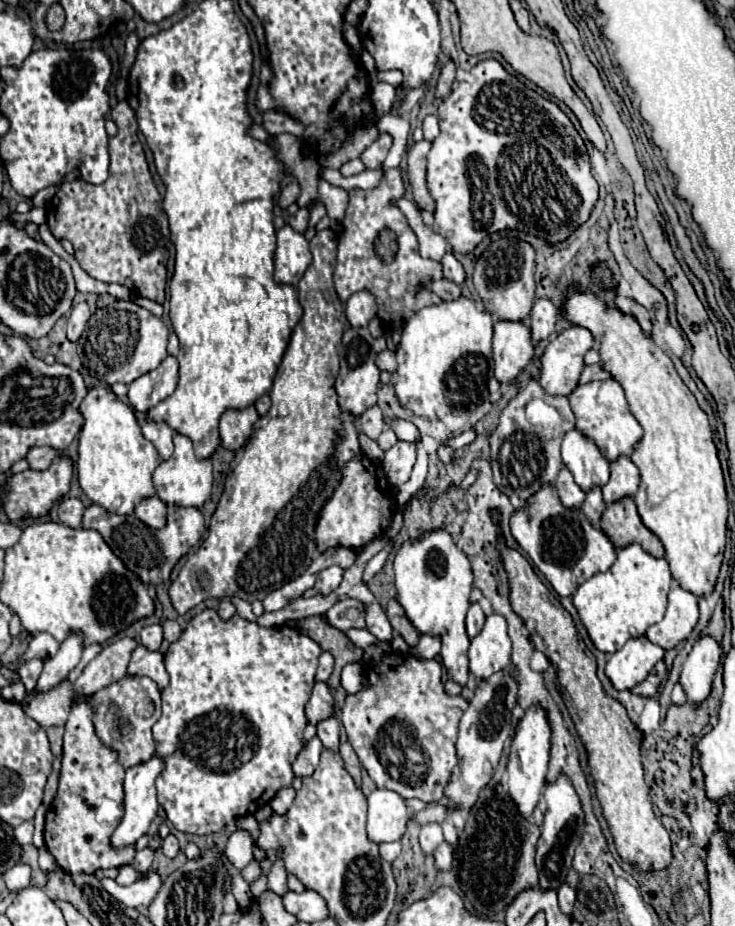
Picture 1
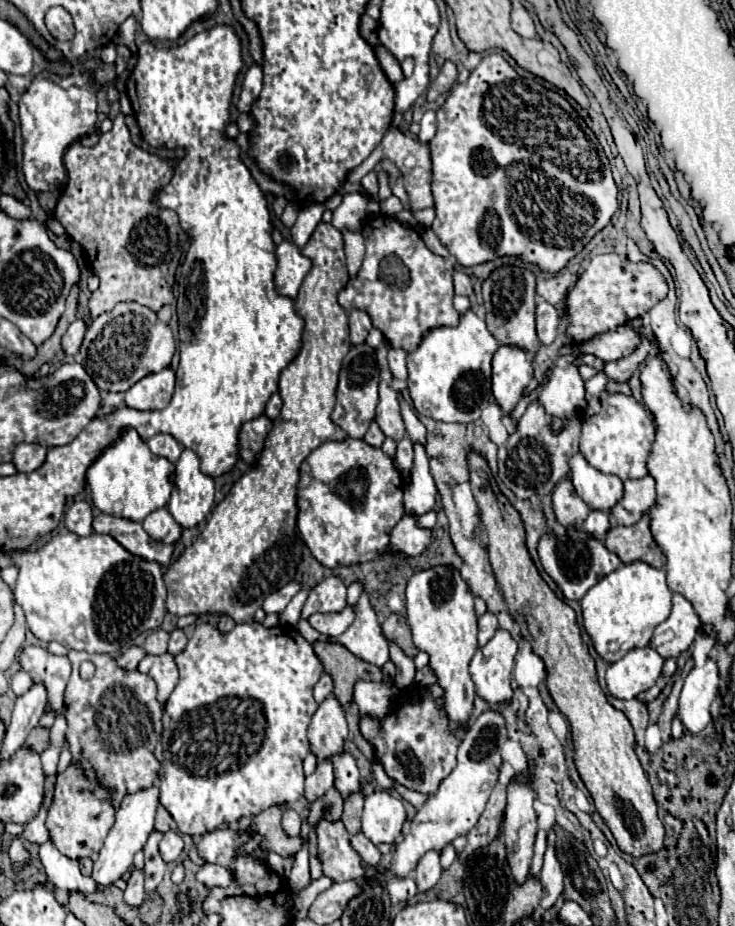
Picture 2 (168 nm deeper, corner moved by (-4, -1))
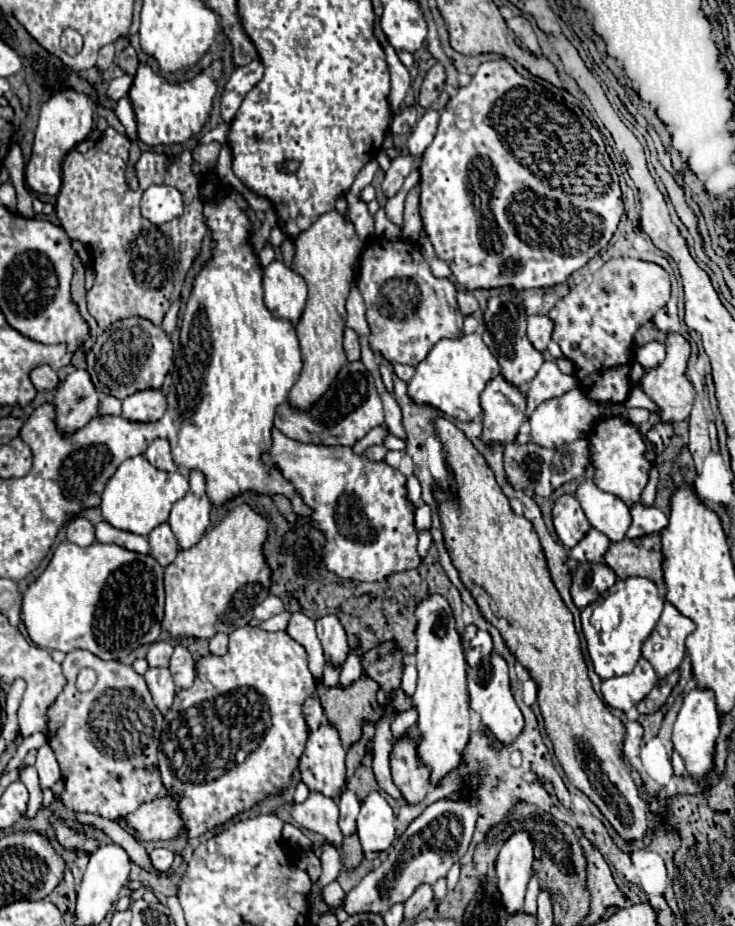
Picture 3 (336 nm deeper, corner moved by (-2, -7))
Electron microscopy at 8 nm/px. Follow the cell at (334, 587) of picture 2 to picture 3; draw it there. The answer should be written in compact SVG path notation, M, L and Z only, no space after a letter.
M327 615L321 617L315 625L317 625L317 637L321 641L327 663L343 665L349 653L349 645L339 619L335 615Z

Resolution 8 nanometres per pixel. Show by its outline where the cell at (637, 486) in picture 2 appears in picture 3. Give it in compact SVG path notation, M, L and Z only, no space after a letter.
M637 503L635 507L631 507L631 515L633 515L633 523L627 531L629 539L639 539L651 533L661 533L669 525L665 513L659 511L657 507L645 509L641 503Z

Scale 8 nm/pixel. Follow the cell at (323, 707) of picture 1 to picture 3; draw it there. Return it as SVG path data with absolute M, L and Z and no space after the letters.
M323 723L315 733L309 733L299 769L301 781L309 791L331 799L341 797L345 787L345 749L333 725Z

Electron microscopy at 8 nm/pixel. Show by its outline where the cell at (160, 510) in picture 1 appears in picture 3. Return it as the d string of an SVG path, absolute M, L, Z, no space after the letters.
M167 523L155 527L149 533L149 545L151 545L151 555L159 561L161 567L167 567L169 563L173 563L175 555L179 551L177 539L175 539L175 535Z

